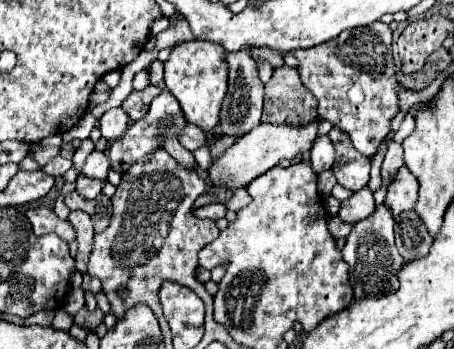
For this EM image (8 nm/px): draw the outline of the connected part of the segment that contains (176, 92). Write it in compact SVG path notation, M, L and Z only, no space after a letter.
M183 41L171 49L169 59L165 61L165 85L179 101L185 119L201 127L203 131L211 131L219 123L221 101L227 93L227 51L219 47L219 43L207 41Z

